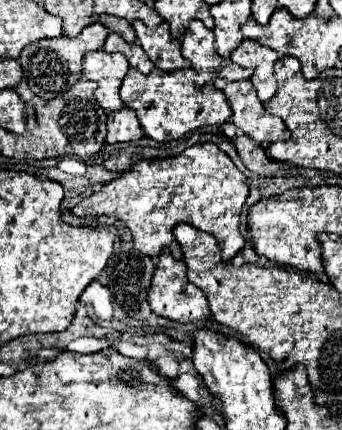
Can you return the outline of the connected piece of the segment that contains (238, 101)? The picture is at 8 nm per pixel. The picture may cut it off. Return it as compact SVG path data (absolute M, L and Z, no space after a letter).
M216 79L214 85L226 95L232 107L232 123L238 129L242 129L250 139L254 139L258 145L290 139L290 131L286 129L284 121L264 111L264 105L256 97L256 89L252 87L250 79L238 81Z

